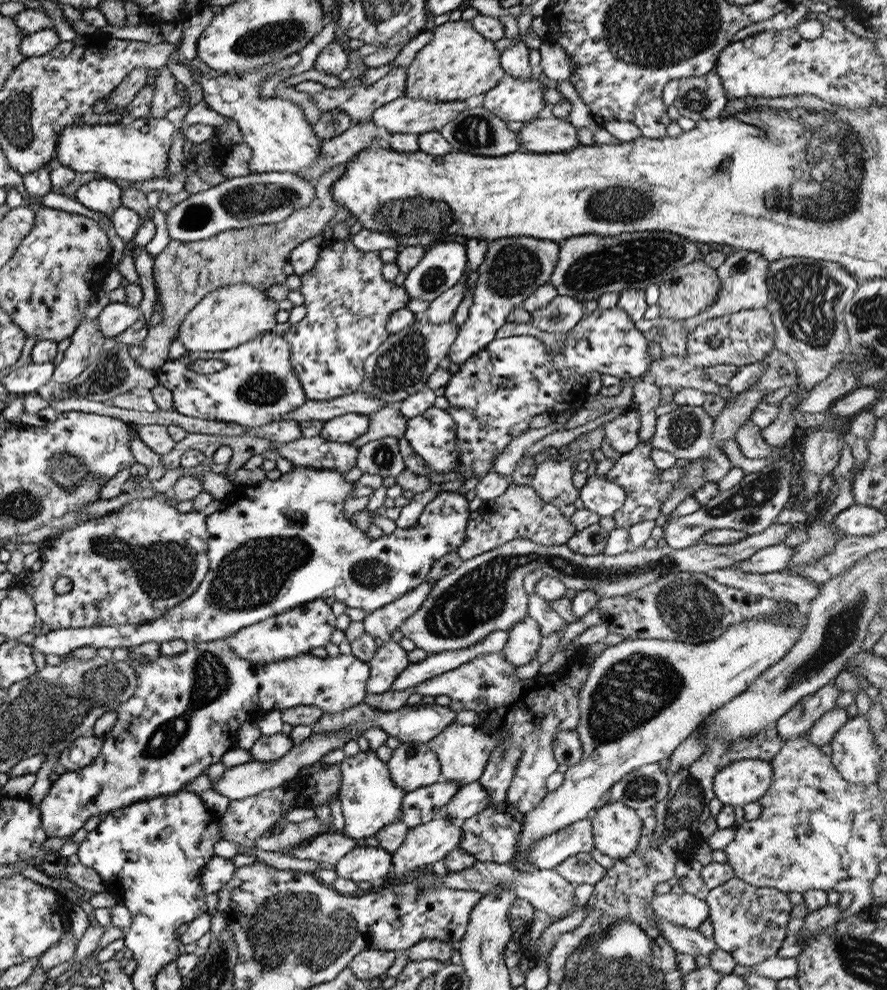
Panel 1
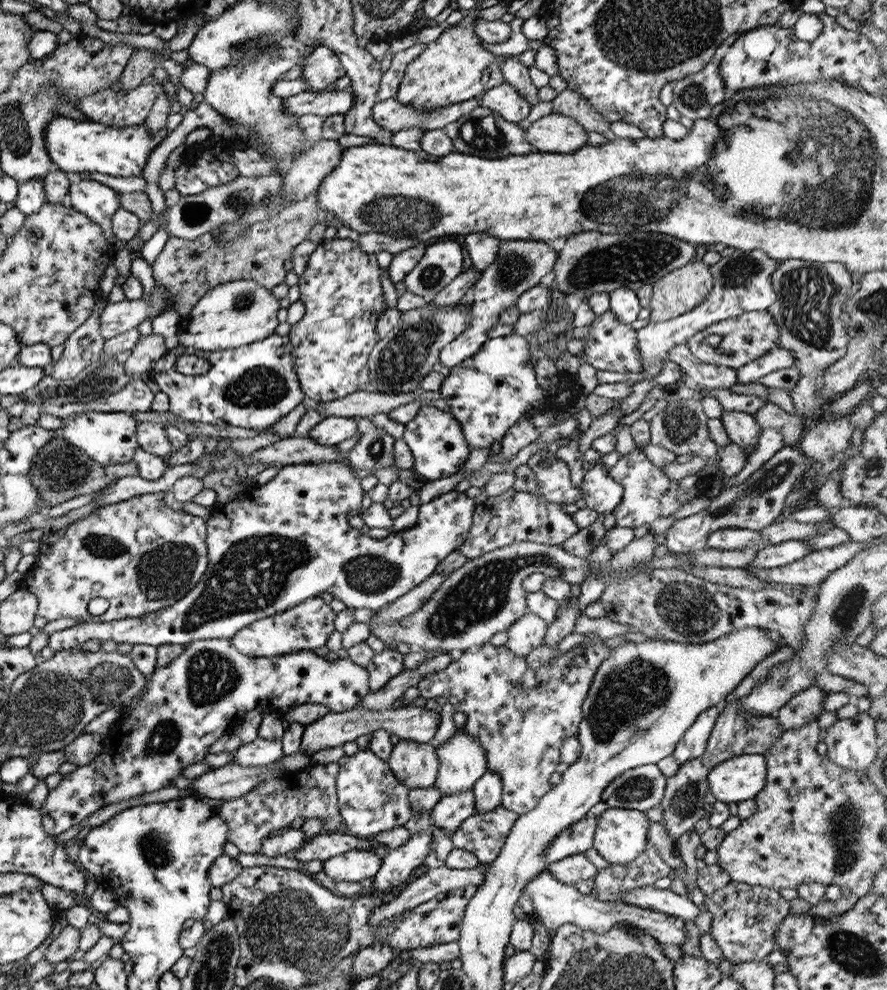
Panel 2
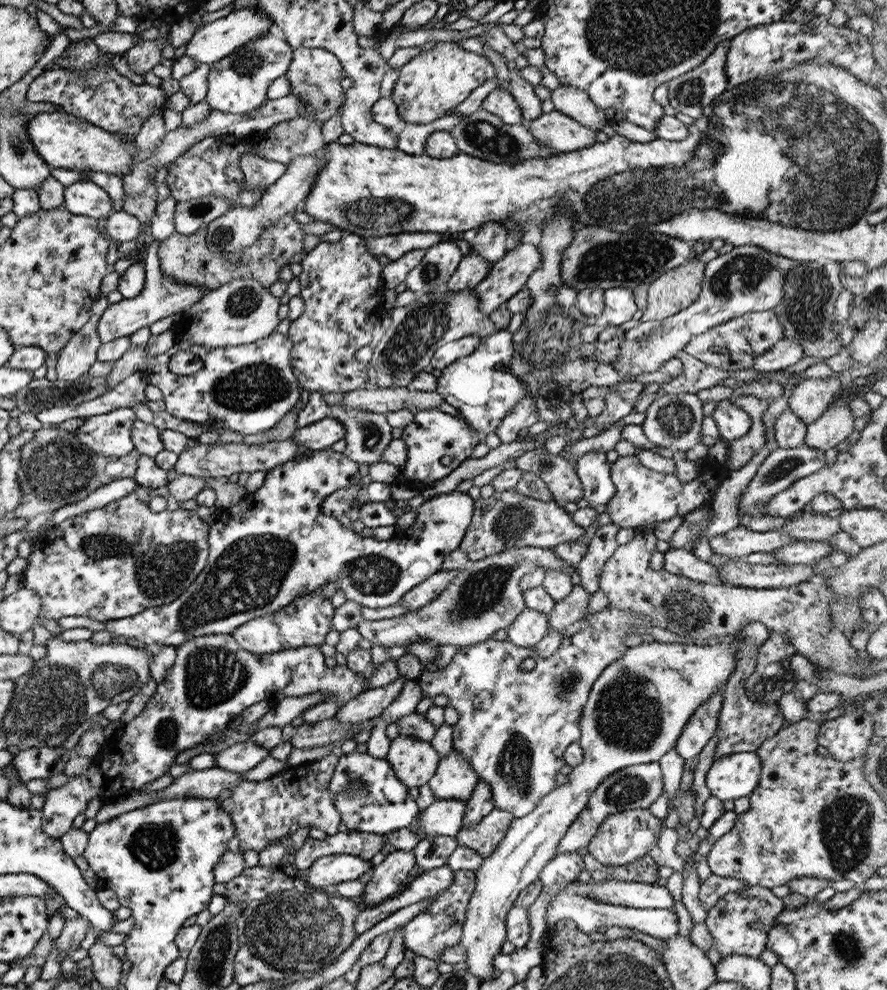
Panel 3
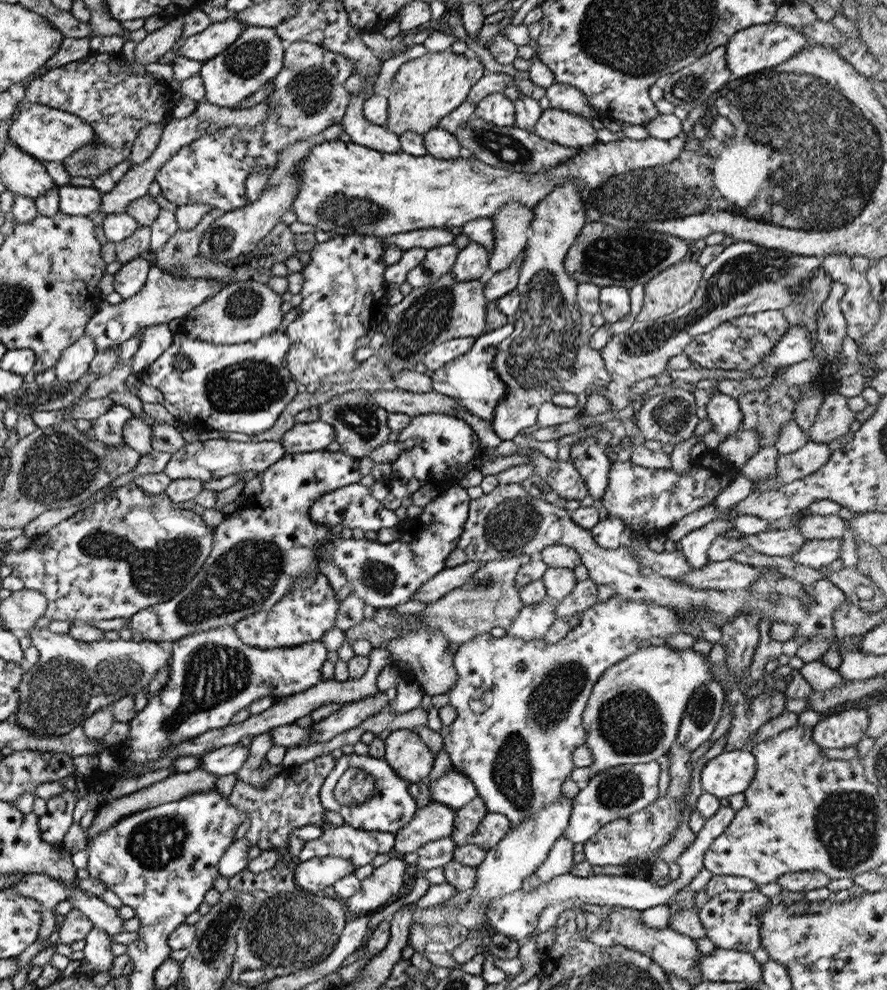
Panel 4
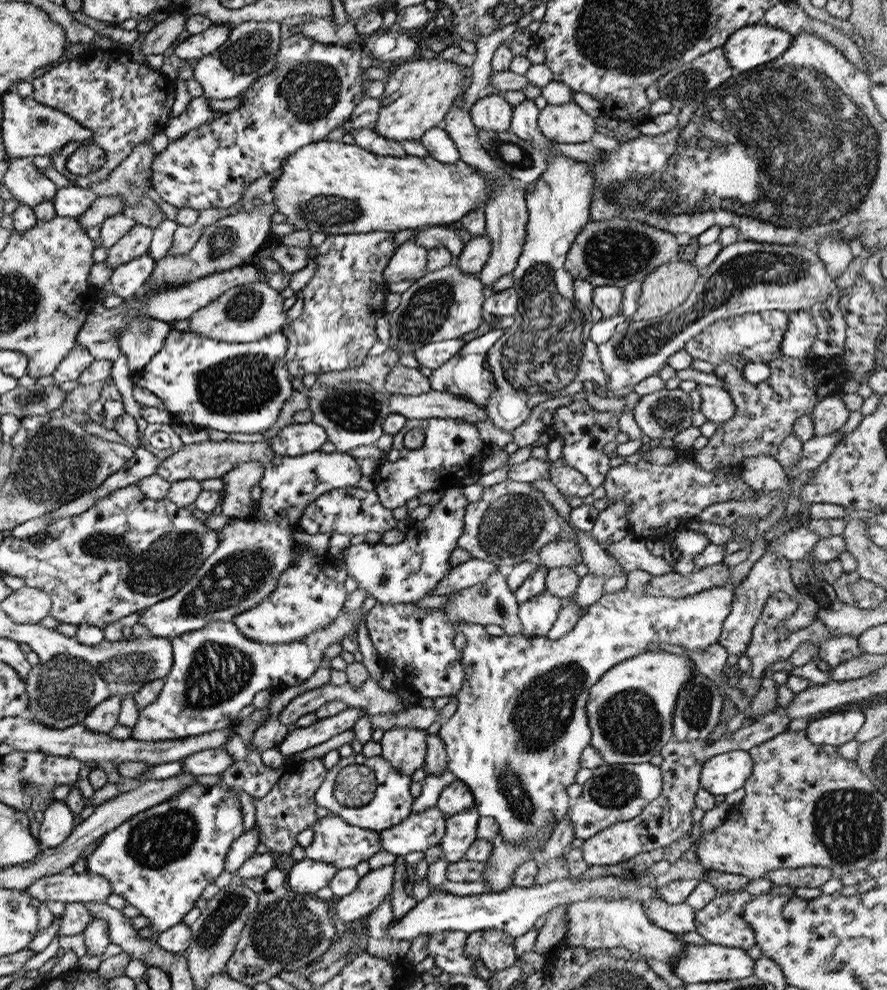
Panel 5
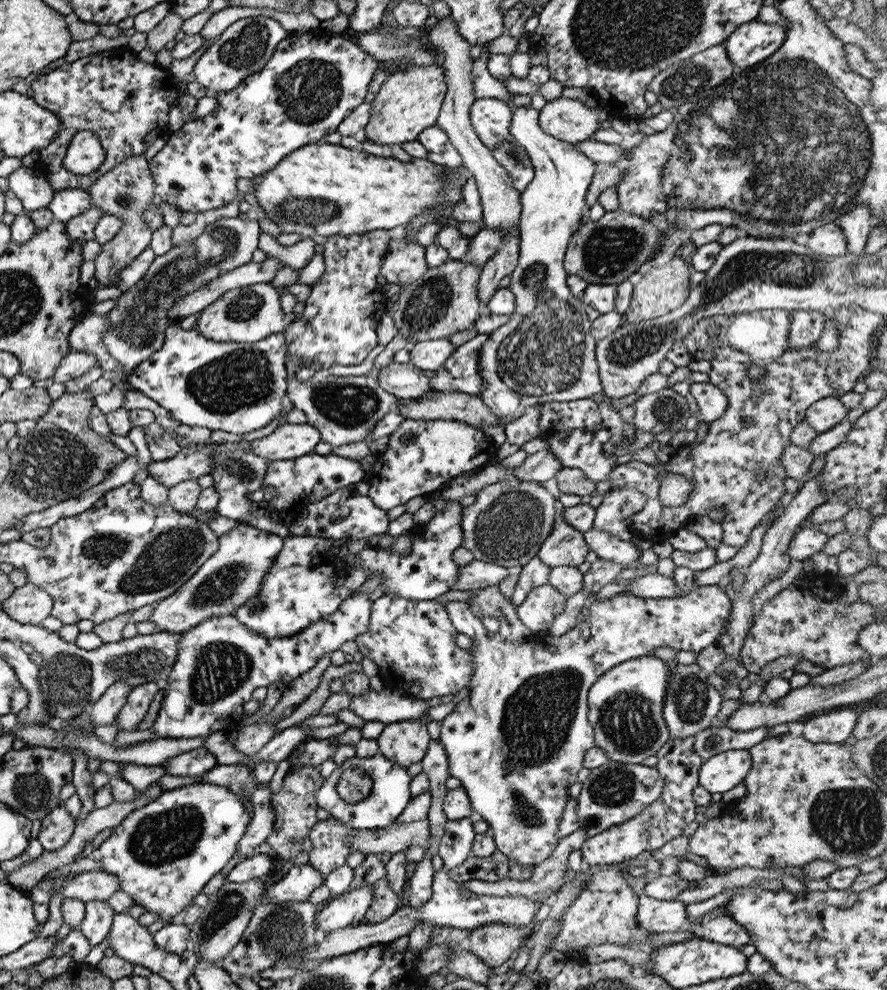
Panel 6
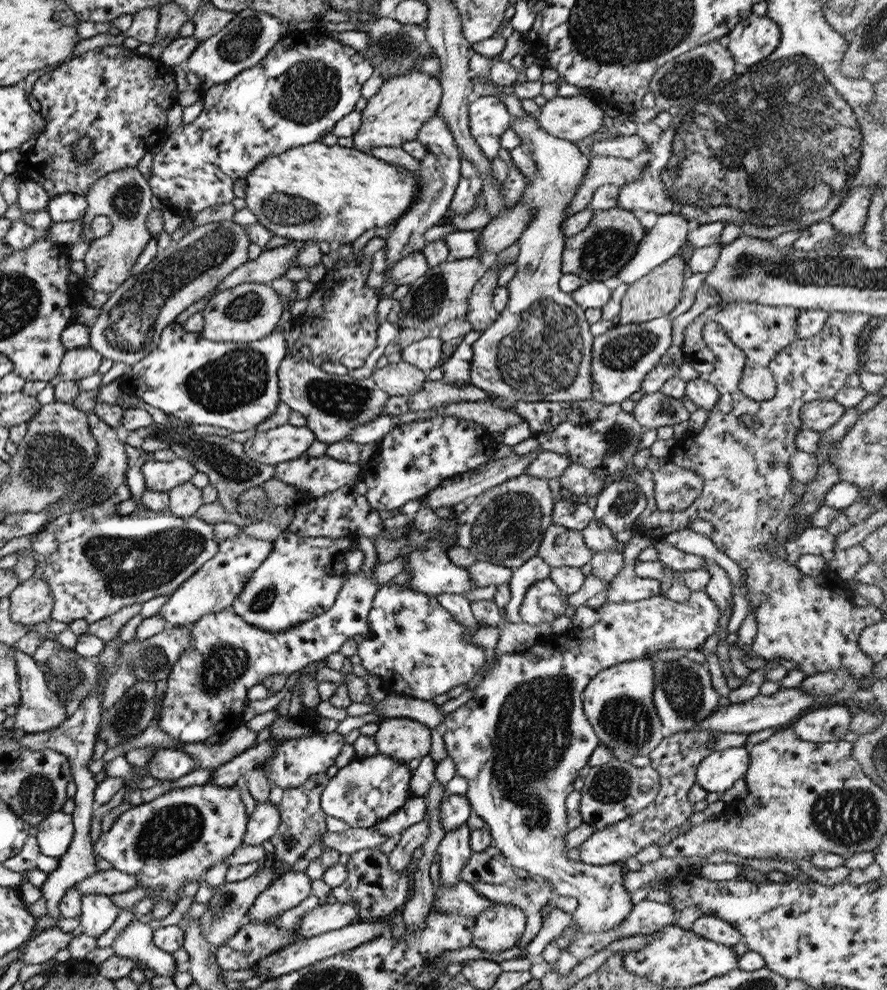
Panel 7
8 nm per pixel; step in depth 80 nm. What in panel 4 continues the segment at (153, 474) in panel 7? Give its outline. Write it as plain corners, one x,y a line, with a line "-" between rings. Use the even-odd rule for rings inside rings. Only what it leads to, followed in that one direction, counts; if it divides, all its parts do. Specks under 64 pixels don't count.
223,438
196,440
185,443
175,451
162,468
162,473
170,480
191,478
203,483
211,478
230,479
239,472
263,473
270,464
276,463
285,453
287,452
284,452
280,442
269,440
260,442
238,442

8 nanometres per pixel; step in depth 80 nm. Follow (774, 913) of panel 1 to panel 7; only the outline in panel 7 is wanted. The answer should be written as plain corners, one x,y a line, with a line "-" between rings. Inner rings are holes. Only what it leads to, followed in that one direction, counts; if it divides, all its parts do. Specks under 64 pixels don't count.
711,914
699,916
692,923
690,930
705,940
727,947
732,947
742,939
736,928

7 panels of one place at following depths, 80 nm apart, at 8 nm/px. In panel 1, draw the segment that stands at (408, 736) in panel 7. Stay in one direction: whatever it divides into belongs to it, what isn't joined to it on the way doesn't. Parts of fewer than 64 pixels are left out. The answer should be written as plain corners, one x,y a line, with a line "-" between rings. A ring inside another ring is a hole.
400,743
386,766
393,784
405,793
441,780
439,762
425,743

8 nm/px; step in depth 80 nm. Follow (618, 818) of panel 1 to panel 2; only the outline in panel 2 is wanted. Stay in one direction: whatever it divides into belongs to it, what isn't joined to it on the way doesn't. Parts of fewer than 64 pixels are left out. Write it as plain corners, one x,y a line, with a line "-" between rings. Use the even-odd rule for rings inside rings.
609,808
597,819
592,847
609,865
625,864
645,850
649,821
644,812

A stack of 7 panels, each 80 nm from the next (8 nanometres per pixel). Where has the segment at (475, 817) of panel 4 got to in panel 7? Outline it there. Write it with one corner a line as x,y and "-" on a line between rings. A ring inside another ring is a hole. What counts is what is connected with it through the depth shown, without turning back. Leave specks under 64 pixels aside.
464,823
445,832
437,845
439,856
438,884
449,888
460,881
460,872
472,850
469,848
470,828

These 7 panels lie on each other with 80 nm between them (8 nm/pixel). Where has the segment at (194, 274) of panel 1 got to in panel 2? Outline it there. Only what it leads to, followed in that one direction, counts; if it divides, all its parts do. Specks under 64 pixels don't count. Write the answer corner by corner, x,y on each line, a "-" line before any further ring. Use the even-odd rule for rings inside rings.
318,189
303,200
285,206
275,216
248,225
239,238
230,240
225,248
216,246
209,233
200,234
193,240
169,236
151,266
154,284
165,287
166,294
172,298
167,310
185,316
210,288
233,280
253,280
266,289
284,283
283,262
306,243
305,236
315,222
334,218
330,212
318,208
317,193
-
146,335
137,339
130,349
128,358
122,362
126,374
143,374
149,372
157,359
166,353
163,337
160,335

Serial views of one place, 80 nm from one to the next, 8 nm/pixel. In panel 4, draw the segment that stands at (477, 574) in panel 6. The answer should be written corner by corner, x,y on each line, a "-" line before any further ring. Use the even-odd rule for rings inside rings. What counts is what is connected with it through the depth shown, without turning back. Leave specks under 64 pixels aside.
467,561
454,568
444,568
441,572
424,582
412,595
411,600
429,604
441,598
446,592
459,588
469,580
470,575
481,567
481,562

